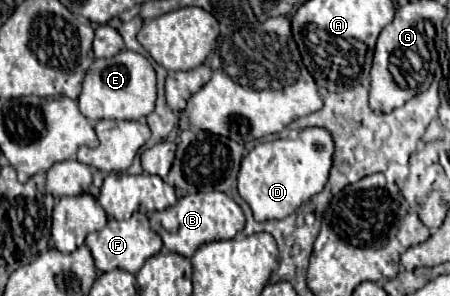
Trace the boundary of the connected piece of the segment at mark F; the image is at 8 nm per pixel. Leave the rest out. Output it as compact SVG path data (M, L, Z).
M134 213L130 219L126 221L116 221L116 219L108 219L108 225L102 231L90 233L86 237L86 245L92 251L94 263L100 271L114 271L114 269L124 269L128 273L138 273L140 267L144 265L144 261L156 253L160 253L162 249L162 239L160 235L156 235L150 225L148 225L148 217L144 213Z

